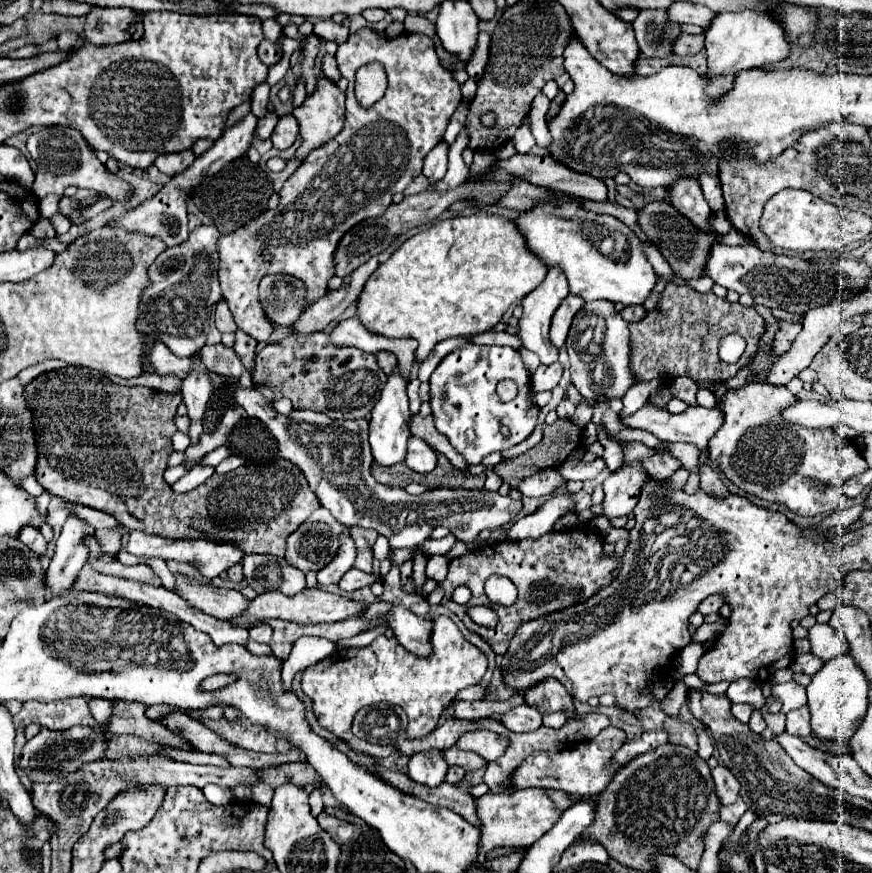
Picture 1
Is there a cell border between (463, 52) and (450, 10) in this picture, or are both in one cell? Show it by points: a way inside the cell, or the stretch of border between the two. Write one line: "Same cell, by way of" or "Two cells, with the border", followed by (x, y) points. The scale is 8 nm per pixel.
Same cell, by way of (461, 35)

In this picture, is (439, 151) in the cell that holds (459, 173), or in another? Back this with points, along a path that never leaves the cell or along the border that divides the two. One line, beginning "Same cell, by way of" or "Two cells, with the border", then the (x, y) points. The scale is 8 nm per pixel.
Two cells, with the border (435, 189), (436, 184), (439, 181), (442, 181), (442, 178), (445, 178), (448, 169), (449, 146)

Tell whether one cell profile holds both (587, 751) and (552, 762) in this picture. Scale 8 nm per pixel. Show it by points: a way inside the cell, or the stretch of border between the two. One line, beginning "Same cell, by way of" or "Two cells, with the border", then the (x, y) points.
Same cell, by way of (584, 764)

